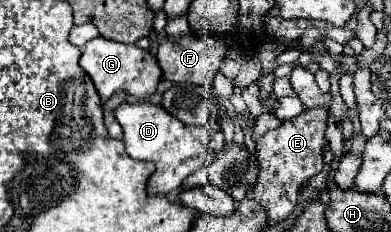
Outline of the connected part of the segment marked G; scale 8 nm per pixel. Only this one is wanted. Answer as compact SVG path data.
M96 37L96 39L88 41L88 45L84 47L82 57L80 57L80 67L94 81L102 101L110 99L112 93L118 91L118 89L122 89L122 91L126 91L134 97L148 99L156 91L156 87L162 79L162 69L158 65L156 57L150 51L144 51L136 45L110 41L110 39L104 39L104 37Z

